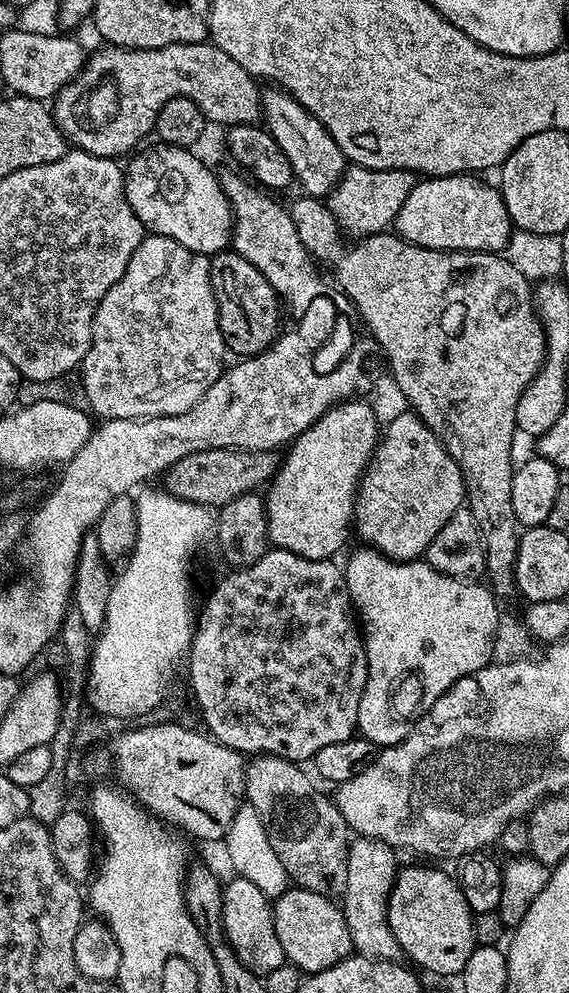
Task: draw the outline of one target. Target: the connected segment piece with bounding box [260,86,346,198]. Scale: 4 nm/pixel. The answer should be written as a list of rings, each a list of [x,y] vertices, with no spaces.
[[[268,86],[263,89],[260,111],[263,127],[268,129],[274,142],[278,142],[282,154],[286,154],[287,160],[290,161],[295,183],[301,184],[307,195],[327,197],[342,178],[346,161],[338,142],[330,138],[326,126],[322,126],[322,122],[318,122],[314,113],[306,111],[289,92],[285,92],[279,86]]]

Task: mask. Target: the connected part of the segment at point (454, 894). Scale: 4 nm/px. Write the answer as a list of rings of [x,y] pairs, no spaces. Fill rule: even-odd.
[[[424,864],[401,867],[397,871],[388,899],[388,925],[401,953],[409,956],[417,969],[459,977],[477,947],[472,929],[473,915],[462,890],[456,885],[455,875],[448,873],[447,876],[442,869],[427,868]]]

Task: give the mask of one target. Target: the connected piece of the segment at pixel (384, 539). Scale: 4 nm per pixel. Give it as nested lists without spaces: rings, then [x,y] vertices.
[[[403,410],[393,418],[382,432],[382,439],[372,453],[364,477],[356,494],[354,532],[361,536],[367,547],[374,548],[392,560],[418,560],[427,553],[434,534],[450,522],[454,513],[466,504],[466,485],[460,468],[452,455],[444,449],[444,443],[432,432],[426,422],[411,410]]]

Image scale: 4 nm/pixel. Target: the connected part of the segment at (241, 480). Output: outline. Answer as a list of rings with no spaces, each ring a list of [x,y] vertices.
[[[244,448],[198,450],[174,462],[174,466],[163,477],[163,487],[186,502],[203,504],[209,510],[218,510],[226,502],[259,489],[259,484],[267,485],[280,467],[280,461],[281,457],[275,451],[248,452]]]

